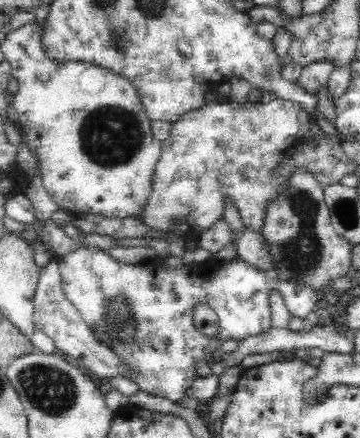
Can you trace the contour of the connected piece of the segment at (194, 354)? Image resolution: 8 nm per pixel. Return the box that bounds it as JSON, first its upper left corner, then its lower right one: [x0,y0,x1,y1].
[58,244,317,402]

